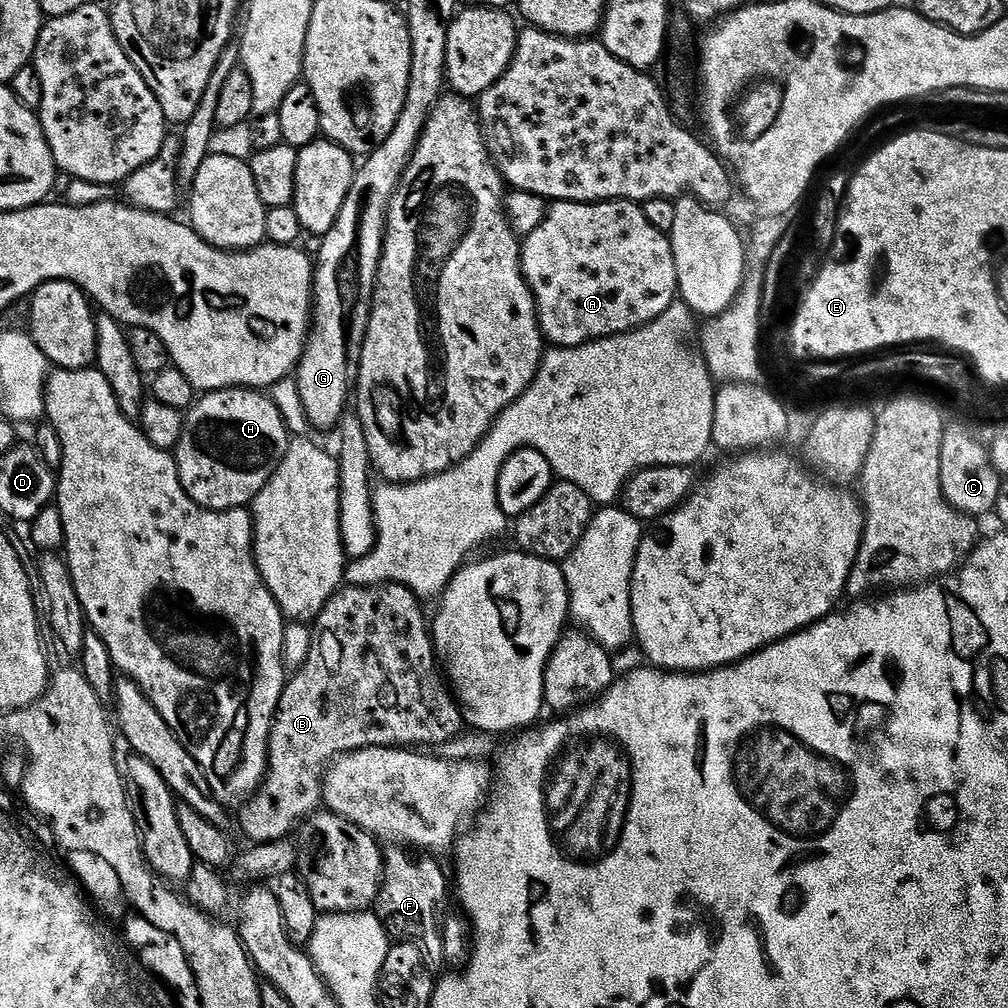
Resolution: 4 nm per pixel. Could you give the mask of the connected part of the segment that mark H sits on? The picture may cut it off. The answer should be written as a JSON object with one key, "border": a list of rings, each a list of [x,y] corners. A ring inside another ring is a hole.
{"border":[[[248,387],[218,389],[216,392],[203,393],[199,397],[201,400],[192,409],[187,409],[184,425],[182,426],[182,434],[178,438],[174,449],[174,459],[176,461],[176,469],[178,470],[178,478],[186,490],[186,494],[198,506],[208,508],[211,512],[228,512],[232,508],[243,508],[251,505],[252,501],[256,499],[257,494],[262,490],[262,486],[266,486],[266,482],[272,477],[272,472],[277,464],[280,463],[280,459],[288,452],[290,435],[288,436],[288,428],[284,425],[284,416],[280,413],[278,405],[268,404],[268,400],[264,395],[263,391]]]}

